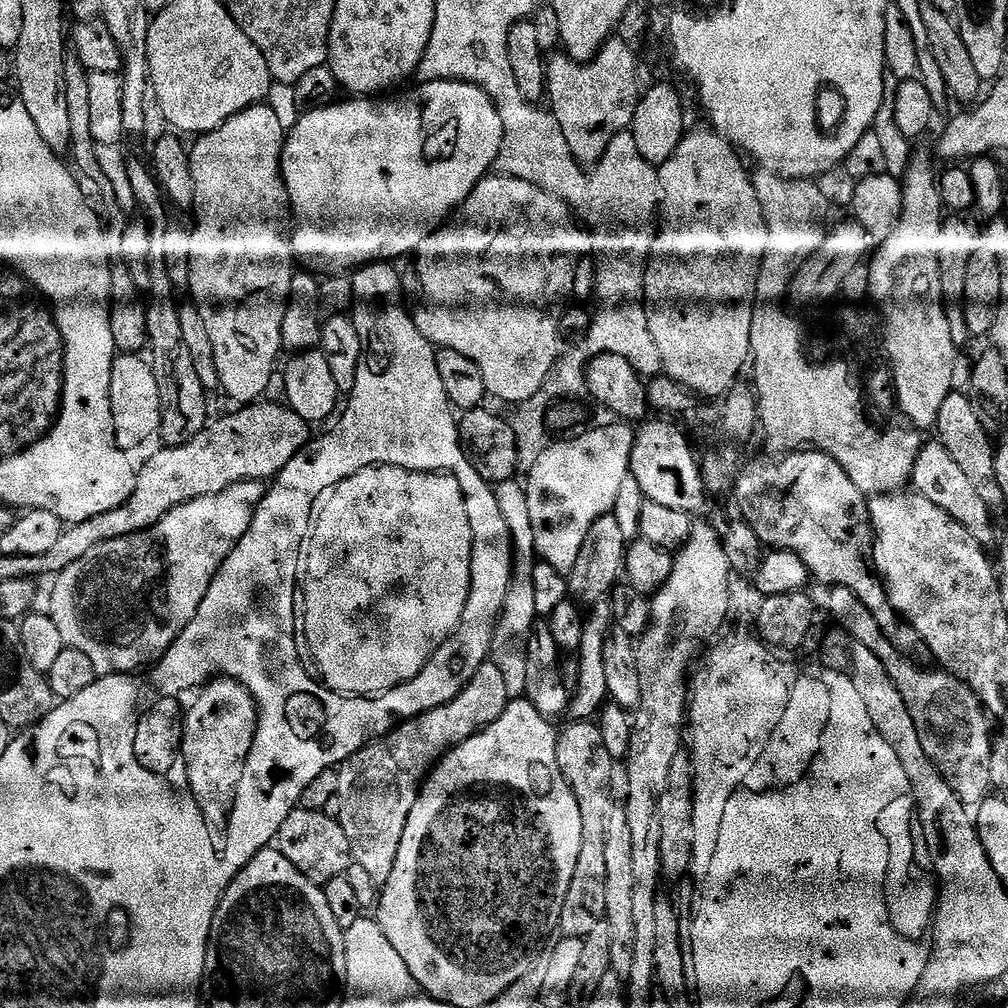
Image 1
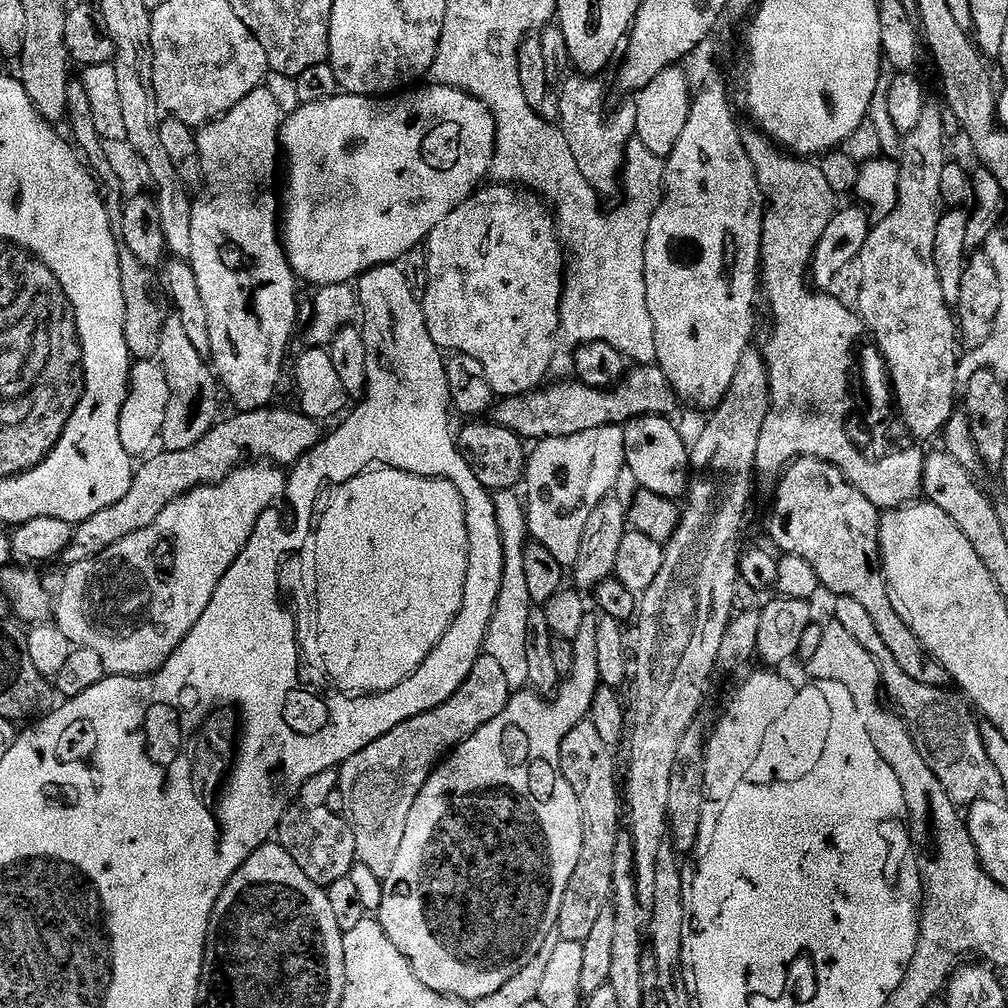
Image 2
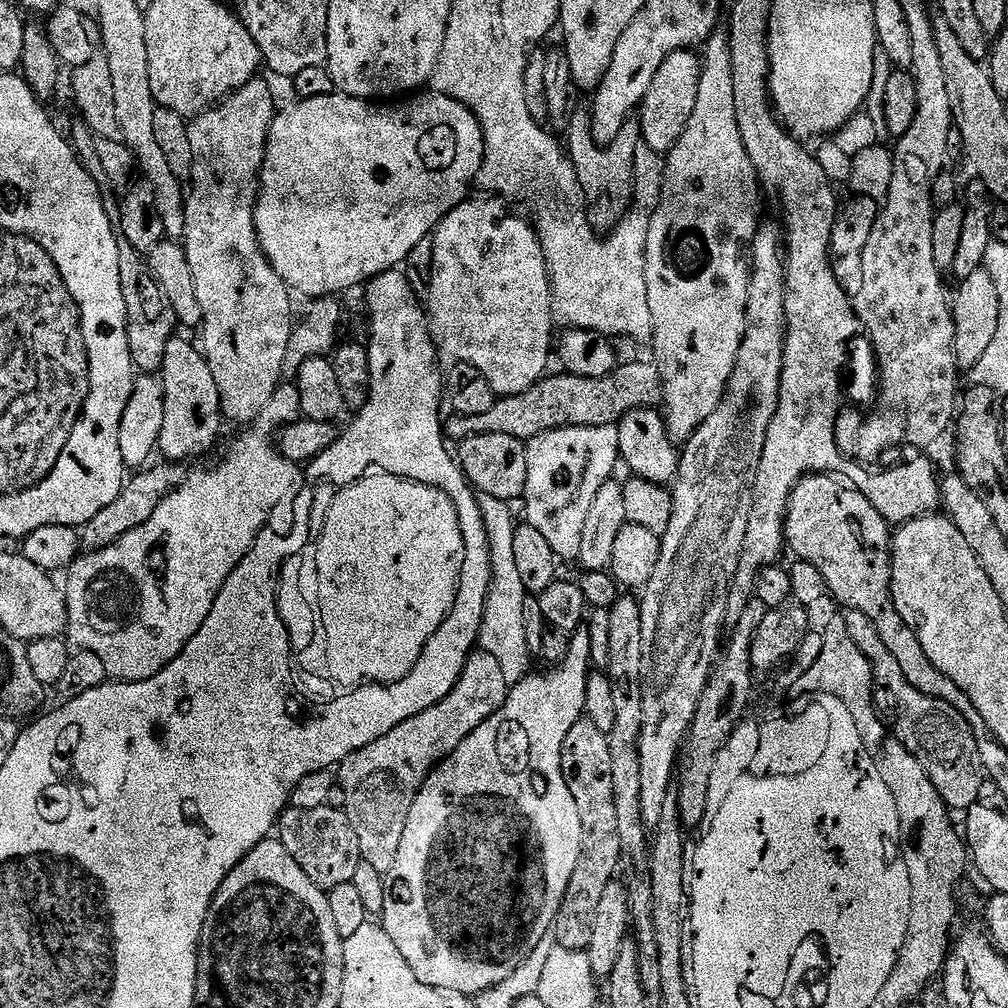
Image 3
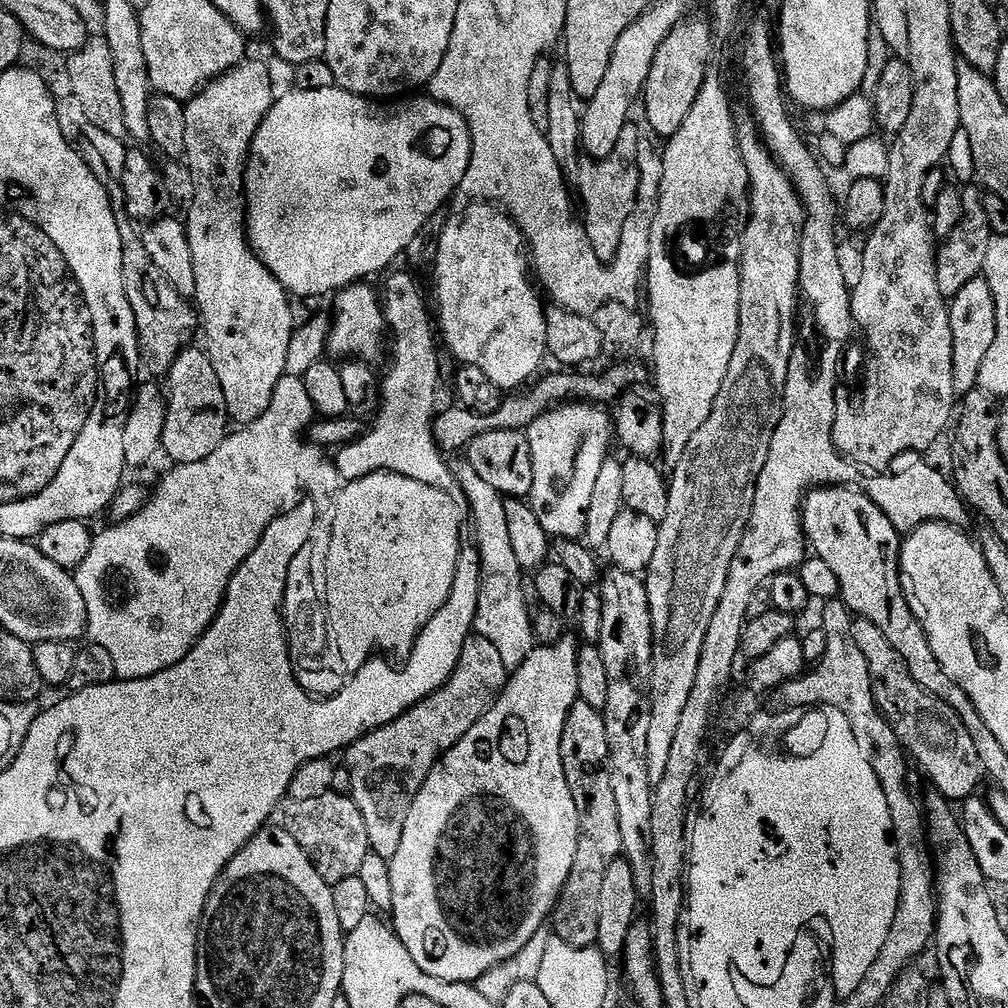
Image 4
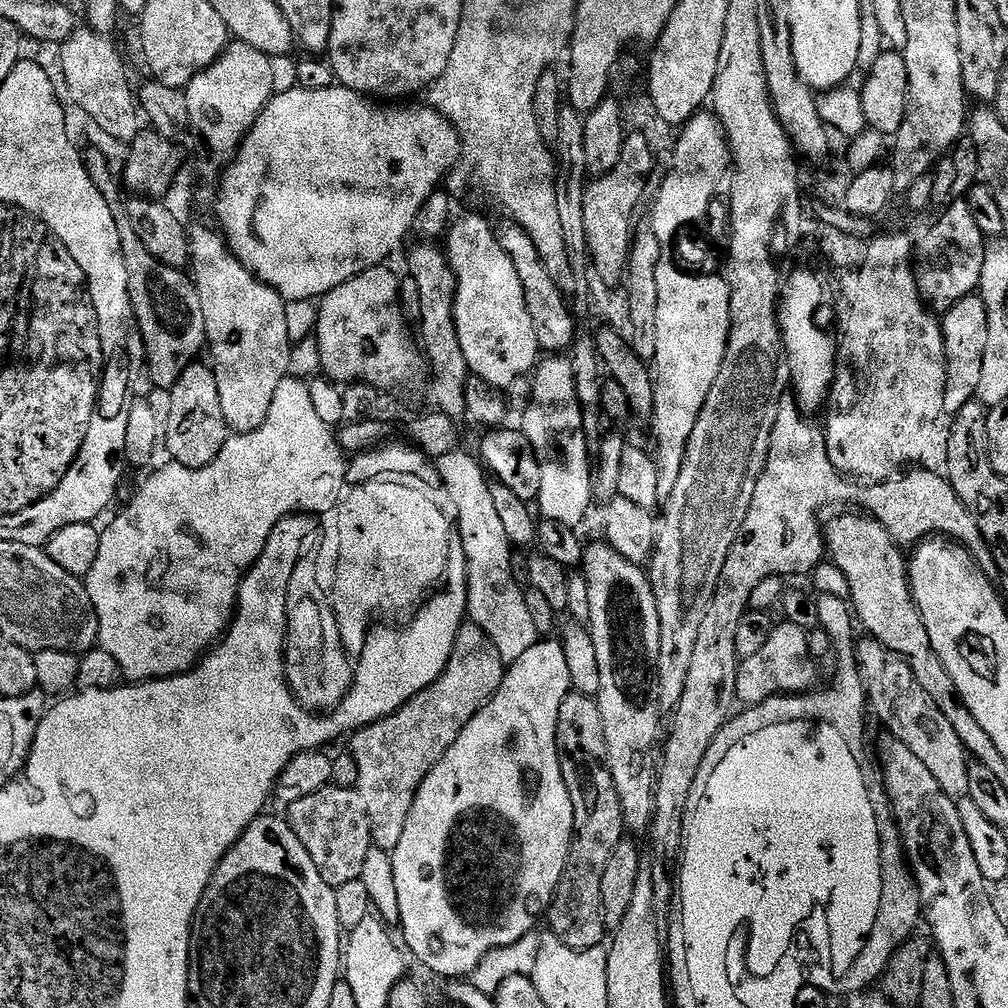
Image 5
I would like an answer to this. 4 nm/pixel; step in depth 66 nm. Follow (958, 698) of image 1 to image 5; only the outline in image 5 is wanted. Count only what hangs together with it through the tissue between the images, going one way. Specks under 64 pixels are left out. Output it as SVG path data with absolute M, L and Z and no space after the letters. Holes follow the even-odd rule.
M871 638L861 639L857 643L856 658L867 692L867 703L888 727L885 729L926 765L926 770L930 770L931 776L947 796L967 797L970 786L968 751L962 746L962 738L958 738L954 726L950 726L946 714L938 710L934 698L930 698L930 694L918 686L918 678L914 678L914 670L910 670L907 660Z

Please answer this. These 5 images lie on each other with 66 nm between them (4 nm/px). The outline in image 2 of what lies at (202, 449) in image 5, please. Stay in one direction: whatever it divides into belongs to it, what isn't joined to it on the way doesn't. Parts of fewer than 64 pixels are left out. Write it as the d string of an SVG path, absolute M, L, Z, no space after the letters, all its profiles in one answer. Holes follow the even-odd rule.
M174 314L165 315L156 356L166 374L166 386L170 388L170 402L166 402L166 422L162 422L159 443L170 452L186 450L186 446L194 446L194 442L217 423L216 411L220 408L220 400L216 397L218 380L209 361L194 350L181 320Z

